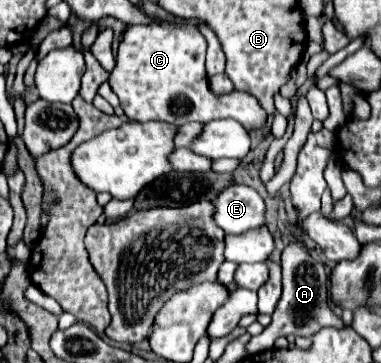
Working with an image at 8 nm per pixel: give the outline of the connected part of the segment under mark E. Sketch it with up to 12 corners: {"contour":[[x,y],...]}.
{"contour":[[228,186],[214,200],[226,234],[266,226],[266,204],[250,186]]}

